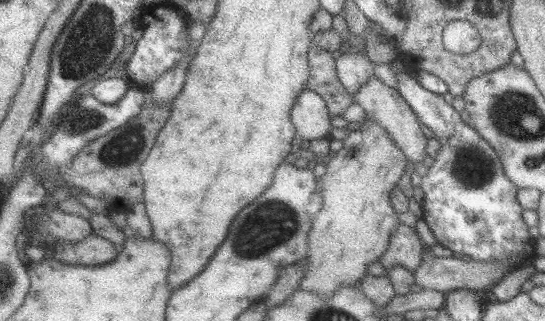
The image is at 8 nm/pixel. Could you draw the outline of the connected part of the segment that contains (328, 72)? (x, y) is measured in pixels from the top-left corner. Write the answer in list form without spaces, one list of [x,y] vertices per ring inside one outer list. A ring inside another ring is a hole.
[[[311,45],[307,54],[308,78],[305,88],[319,94],[327,106],[330,118],[343,114],[353,98],[340,84],[335,71],[335,59],[325,48]]]

